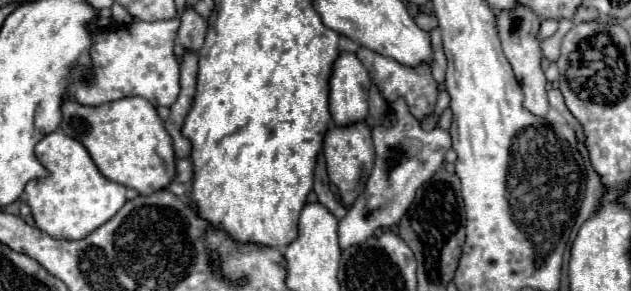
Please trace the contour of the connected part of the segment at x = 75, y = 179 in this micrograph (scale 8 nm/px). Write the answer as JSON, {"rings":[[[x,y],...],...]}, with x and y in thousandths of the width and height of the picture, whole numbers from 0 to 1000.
{"rings":[[[100,454],[74,460],[55,502],[55,529],[62,557],[78,584],[78,605],[49,619],[40,639],[43,701],[49,708],[59,784],[71,790],[78,811],[128,825],[154,777],[179,749],[198,701],[201,646],[170,619],[144,550],[138,509],[128,488],[109,474],[106,460]]]}

